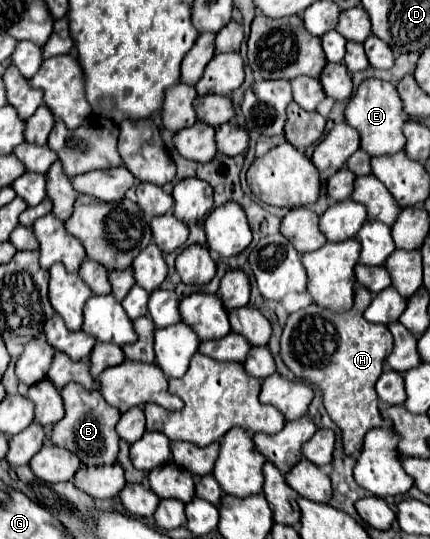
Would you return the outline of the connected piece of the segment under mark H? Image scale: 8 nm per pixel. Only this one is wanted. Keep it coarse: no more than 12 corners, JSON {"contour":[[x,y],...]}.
{"contour":[[373,294],[287,318],[281,358],[323,390],[325,410],[359,456],[379,414],[375,382],[393,350],[363,318]]}

